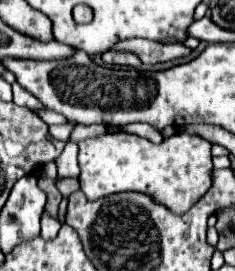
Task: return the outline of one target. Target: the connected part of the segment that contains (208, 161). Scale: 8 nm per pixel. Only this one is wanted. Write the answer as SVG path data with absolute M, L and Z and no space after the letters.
M124 130L108 132L80 142L78 164L82 170L80 190L88 200L98 200L116 192L144 192L170 208L174 214L188 212L206 190L212 186L212 144L196 134L178 132L162 144L152 144L146 138Z

